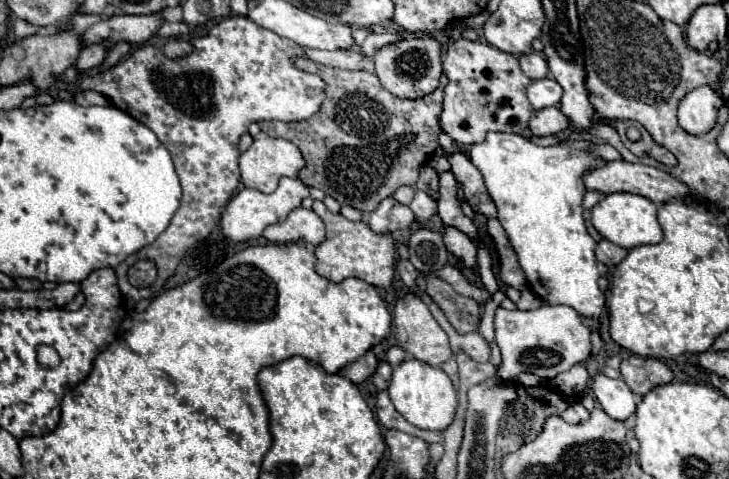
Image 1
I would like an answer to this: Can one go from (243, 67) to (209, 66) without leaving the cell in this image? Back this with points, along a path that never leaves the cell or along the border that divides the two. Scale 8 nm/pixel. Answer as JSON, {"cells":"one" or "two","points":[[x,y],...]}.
{"cells":"one","points":[[243,62],[222,52]]}

